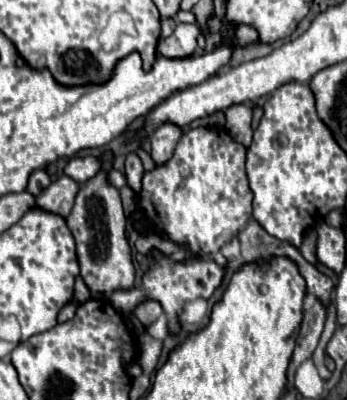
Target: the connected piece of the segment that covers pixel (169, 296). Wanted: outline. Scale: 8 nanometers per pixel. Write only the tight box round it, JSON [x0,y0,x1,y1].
[110,250,226,334]

